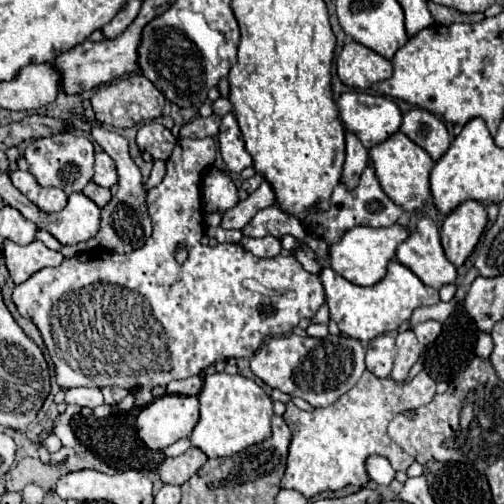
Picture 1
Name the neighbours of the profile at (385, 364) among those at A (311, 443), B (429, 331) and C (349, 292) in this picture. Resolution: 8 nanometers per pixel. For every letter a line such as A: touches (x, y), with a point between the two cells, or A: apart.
A: touches (376, 375)
B: apart
C: touches (381, 334)

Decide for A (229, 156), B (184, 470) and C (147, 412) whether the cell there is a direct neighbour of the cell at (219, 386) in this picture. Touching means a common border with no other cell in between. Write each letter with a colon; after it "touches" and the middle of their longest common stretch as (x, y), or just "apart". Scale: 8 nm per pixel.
A: apart
B: touches (201, 451)
C: touches (198, 416)

